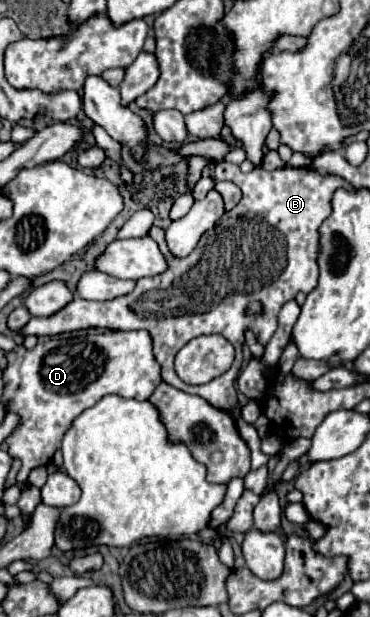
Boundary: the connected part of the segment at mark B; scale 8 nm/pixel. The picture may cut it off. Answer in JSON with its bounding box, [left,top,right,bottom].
[19,162,353,410]

